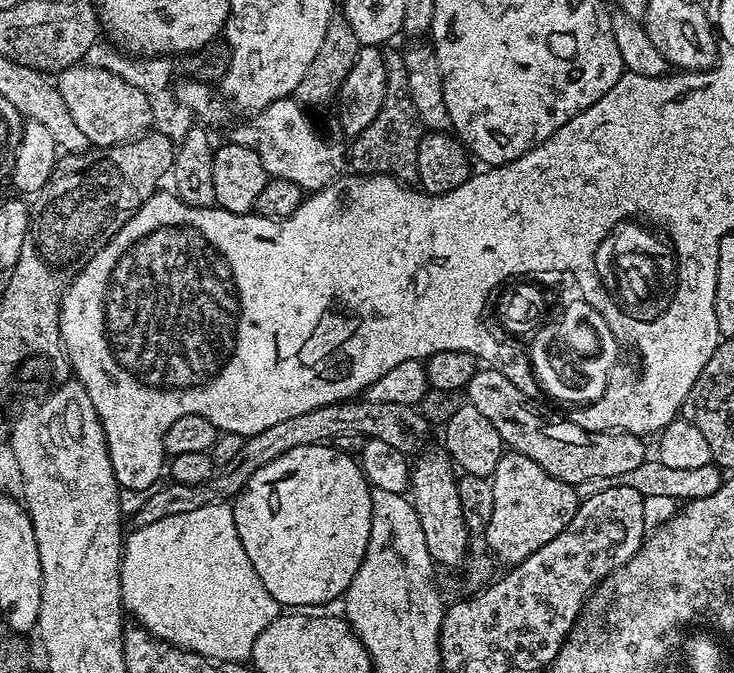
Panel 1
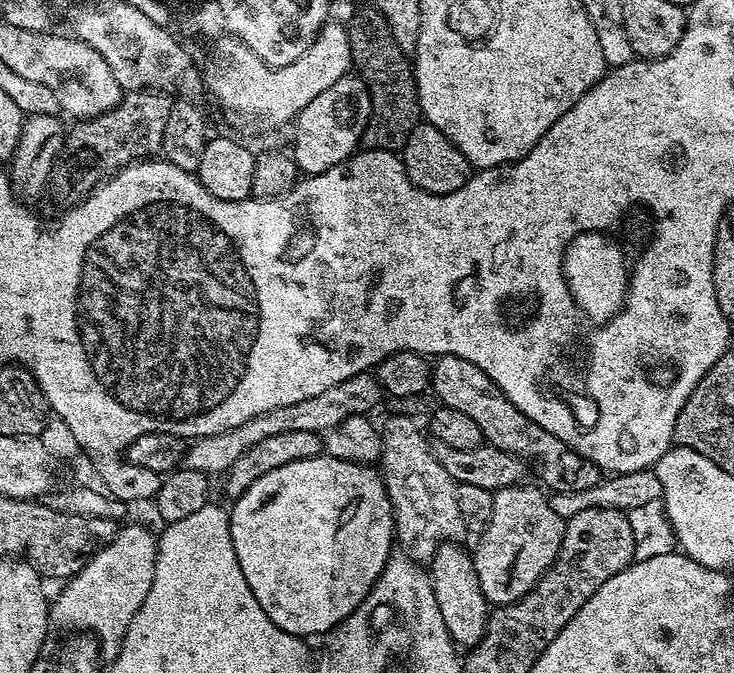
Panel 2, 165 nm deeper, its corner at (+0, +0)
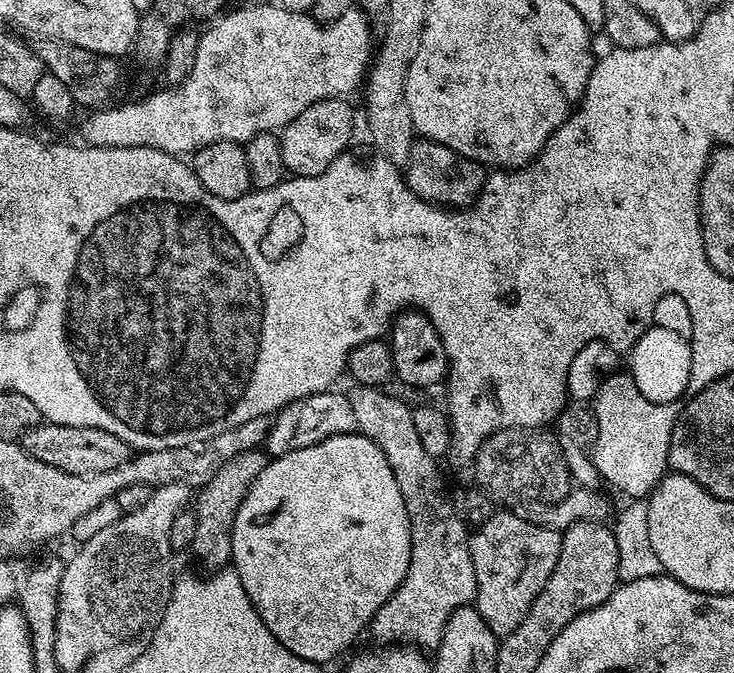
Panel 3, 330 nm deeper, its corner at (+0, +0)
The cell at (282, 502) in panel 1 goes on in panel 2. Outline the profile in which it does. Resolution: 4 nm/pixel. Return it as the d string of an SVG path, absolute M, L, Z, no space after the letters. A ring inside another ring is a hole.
M327 454L295 460L286 466L278 466L278 470L270 470L270 474L262 474L262 478L258 478L258 482L250 486L250 490L235 497L233 504L236 505L231 505L228 521L230 538L234 542L234 554L238 554L238 566L242 566L242 574L246 574L246 582L250 590L254 590L254 598L258 598L258 606L266 610L270 622L274 622L274 626L278 626L291 636L309 638L308 636L316 636L319 632L331 633L336 625L341 624L350 614L354 614L356 607L368 597L374 582L382 574L389 556L394 551L396 519L392 516L392 503L388 491L384 489L381 473L367 464L355 464Z

